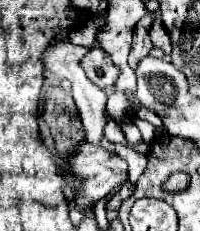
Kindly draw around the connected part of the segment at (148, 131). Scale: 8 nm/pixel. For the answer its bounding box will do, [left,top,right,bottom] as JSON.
[129,116,155,143]

